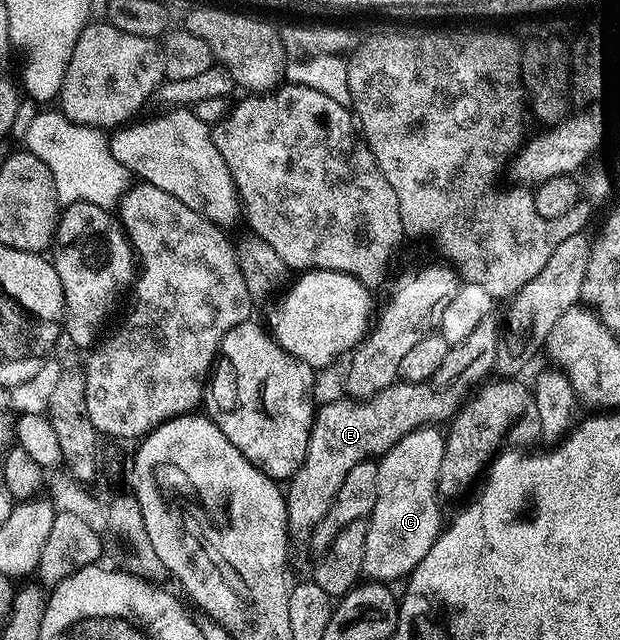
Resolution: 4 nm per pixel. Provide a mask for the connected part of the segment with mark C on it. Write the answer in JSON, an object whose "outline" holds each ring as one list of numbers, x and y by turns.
{"outline":[[426,425,405,435,379,459,376,505,368,518,369,530,362,567,362,573,369,581,390,584,409,577,438,540,444,526,438,482,441,459,445,453,445,433,435,425]]}

